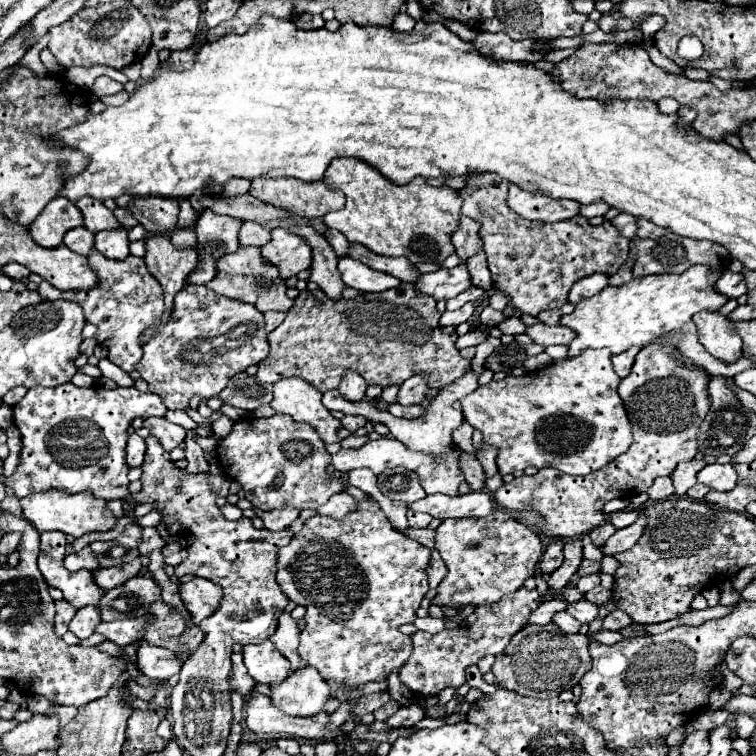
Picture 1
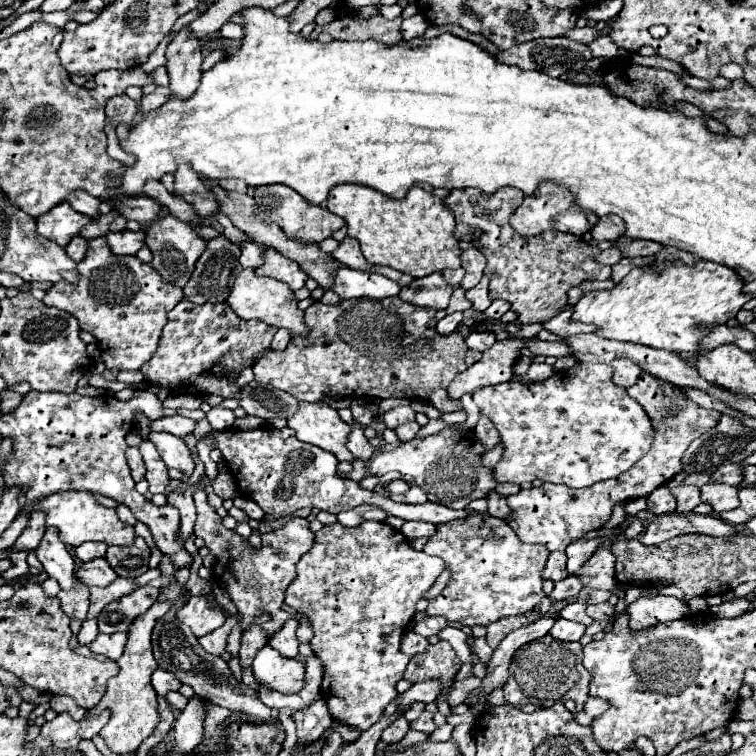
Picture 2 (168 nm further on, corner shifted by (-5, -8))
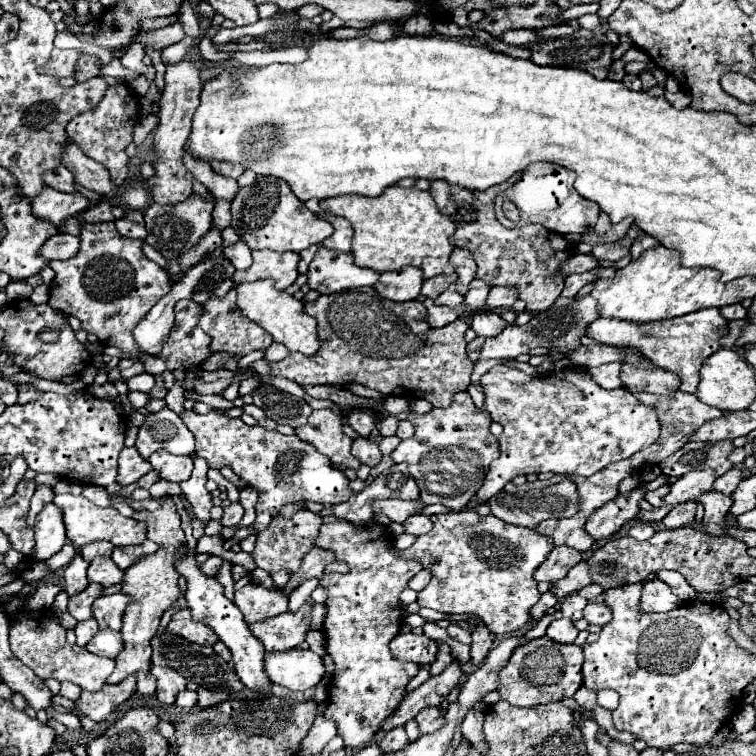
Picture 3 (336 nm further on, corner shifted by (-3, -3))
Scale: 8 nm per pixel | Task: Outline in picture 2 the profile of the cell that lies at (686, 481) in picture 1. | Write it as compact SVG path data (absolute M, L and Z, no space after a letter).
M678 486L672 490L676 500L678 500L678 506L676 506L676 512L692 512L694 506L700 504L700 490L696 486Z

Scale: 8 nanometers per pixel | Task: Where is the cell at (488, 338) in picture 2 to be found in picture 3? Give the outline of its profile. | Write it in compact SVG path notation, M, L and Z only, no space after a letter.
M476 313L472 321L472 329L476 331L476 335L482 335L482 337L494 337L502 333L506 325L508 323L498 313Z

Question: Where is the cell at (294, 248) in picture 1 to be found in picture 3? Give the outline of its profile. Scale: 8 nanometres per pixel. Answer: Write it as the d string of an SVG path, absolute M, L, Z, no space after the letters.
M254 251L252 253L252 265L244 271L234 271L232 281L234 285L258 281L258 279L274 279L276 289L290 287L296 277L296 265L298 265L298 253L276 253L276 251Z

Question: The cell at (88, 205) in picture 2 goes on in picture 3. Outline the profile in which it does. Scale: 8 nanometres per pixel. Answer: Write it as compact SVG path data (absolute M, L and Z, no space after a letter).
M58 165L56 169L46 171L46 173L44 173L44 183L46 183L48 187L54 187L54 189L64 191L64 193L76 193L72 173L70 173L64 165Z

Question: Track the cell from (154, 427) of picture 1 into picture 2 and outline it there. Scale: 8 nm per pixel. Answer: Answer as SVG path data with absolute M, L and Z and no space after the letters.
M150 432L150 440L156 444L156 450L160 452L162 460L168 468L178 468L184 474L192 474L194 462L190 456L190 450L186 442L178 436L172 436L168 432Z

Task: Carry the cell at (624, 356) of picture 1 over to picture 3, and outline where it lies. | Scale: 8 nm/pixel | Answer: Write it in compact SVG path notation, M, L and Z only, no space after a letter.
M606 363L606 365L600 365L600 367L596 367L596 369L590 369L588 373L590 373L592 379L594 379L600 387L604 387L604 389L616 389L616 387L622 387L618 363Z

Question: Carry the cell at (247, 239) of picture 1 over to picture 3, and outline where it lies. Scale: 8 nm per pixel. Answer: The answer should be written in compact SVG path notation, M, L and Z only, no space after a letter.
M238 241L230 247L224 247L222 255L236 267L236 269L248 269L252 265L252 251L246 247L244 241Z

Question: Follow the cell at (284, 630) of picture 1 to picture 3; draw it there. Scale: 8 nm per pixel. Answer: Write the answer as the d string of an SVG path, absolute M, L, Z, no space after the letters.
M300 609L296 613L286 611L262 623L250 623L250 631L256 639L262 641L268 653L288 651L304 643L306 633L310 631L310 623L306 621L306 611Z

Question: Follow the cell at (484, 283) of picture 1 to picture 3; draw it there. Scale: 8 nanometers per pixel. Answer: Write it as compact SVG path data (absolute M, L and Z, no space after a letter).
M474 279L474 281L470 283L470 291L468 291L468 295L464 297L466 305L470 305L470 307L474 307L474 309L480 309L480 307L484 307L484 305L486 305L488 291L490 291L490 287L488 287L484 281L478 281L478 279Z

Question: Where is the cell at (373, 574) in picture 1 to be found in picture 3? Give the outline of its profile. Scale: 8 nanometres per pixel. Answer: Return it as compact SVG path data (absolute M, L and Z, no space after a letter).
M350 521L324 523L316 539L316 547L336 553L338 561L350 565L350 573L328 573L320 585L328 589L324 639L326 651L336 663L334 679L328 693L326 719L336 723L338 735L346 747L364 747L380 731L382 721L398 709L400 701L408 695L406 685L418 673L416 663L404 663L392 657L388 643L398 635L402 613L400 593L406 589L412 575L422 571L420 563L410 563L396 557L390 549L394 537L382 525L370 523L356 527Z

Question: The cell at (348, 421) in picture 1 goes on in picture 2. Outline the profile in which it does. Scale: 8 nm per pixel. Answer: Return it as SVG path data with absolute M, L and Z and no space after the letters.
M360 424L352 426L346 446L354 454L354 458L360 458L360 460L370 460L370 456L376 452L376 448L368 444L368 440L364 436L364 426L360 426Z

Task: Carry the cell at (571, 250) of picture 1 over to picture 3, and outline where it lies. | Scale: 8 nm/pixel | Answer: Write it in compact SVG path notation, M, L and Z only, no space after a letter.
M432 181L430 195L434 197L438 211L448 215L456 223L456 233L450 243L460 249L468 249L478 265L476 279L488 285L508 285L516 287L520 299L526 301L530 313L544 311L560 297L564 287L564 277L554 275L554 271L576 253L576 245L552 233L540 225L528 225L520 229L506 229L494 217L494 197L496 191L470 191L444 181Z

